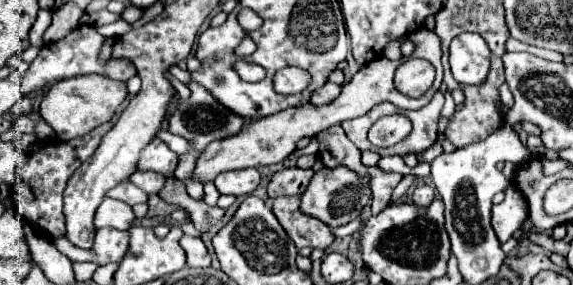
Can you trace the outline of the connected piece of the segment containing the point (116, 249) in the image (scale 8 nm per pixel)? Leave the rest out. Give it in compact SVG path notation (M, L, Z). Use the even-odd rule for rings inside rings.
M104 227L96 231L96 241L92 251L82 251L78 247L74 247L68 239L53 240L54 245L60 249L60 253L64 253L70 261L94 261L100 265L106 265L110 261L122 261L122 257L128 253L128 243L130 241L130 233L128 231L118 231L112 227Z

